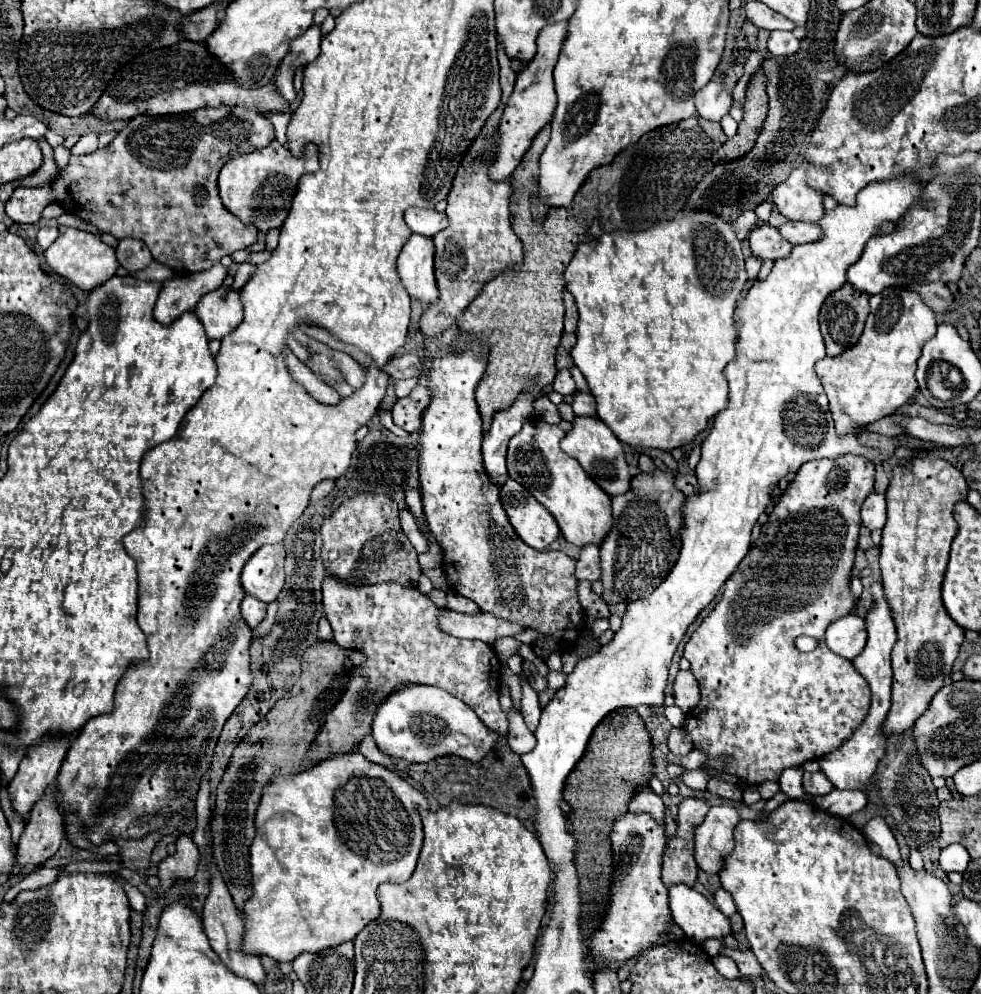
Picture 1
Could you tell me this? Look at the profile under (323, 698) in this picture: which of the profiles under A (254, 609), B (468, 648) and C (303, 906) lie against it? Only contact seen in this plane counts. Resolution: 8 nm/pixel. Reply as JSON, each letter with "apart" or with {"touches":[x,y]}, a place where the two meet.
{"A":"apart","B":{"touches":[327,715]},"C":{"touches":[254,830]}}

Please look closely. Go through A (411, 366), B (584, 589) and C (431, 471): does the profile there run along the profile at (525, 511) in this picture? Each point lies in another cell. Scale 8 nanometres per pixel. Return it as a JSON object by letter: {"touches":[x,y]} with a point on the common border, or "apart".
{"A":"apart","B":"apart","C":{"touches":[513,526]}}

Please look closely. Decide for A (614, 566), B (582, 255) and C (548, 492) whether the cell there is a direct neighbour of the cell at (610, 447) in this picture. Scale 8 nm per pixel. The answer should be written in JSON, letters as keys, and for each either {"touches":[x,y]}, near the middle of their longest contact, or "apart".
{"A":{"touches":[624,492]},"B":{"touches":[610,428]},"C":{"touches":[581,467]}}

